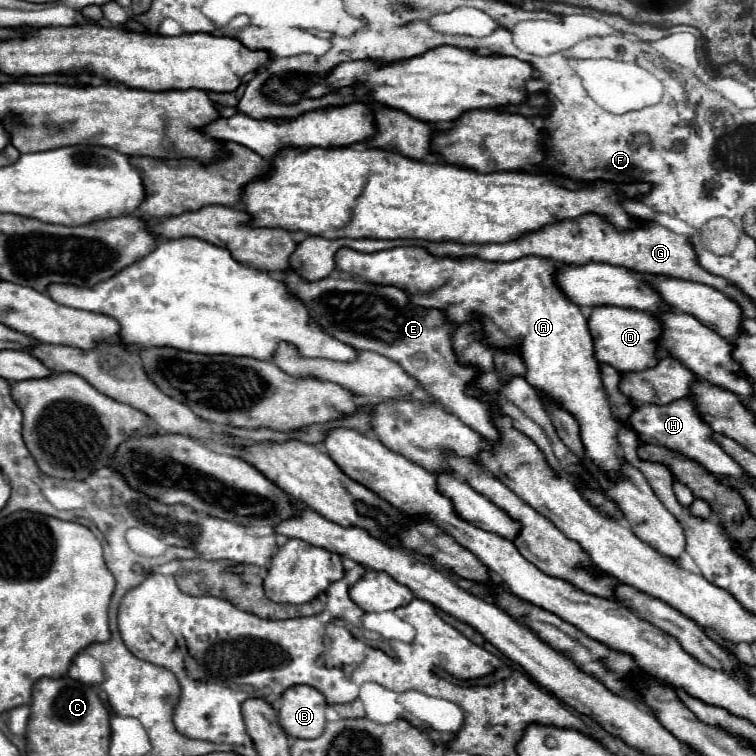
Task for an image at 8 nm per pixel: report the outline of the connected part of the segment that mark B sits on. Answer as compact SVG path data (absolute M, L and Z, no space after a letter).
M309 685L289 687L281 697L279 723L287 735L297 739L315 739L325 729L323 693Z

